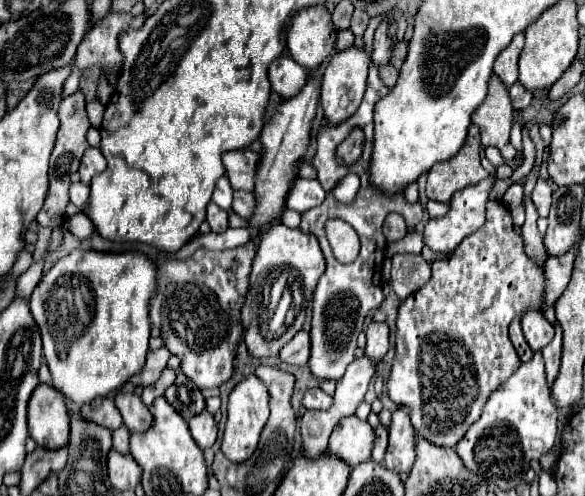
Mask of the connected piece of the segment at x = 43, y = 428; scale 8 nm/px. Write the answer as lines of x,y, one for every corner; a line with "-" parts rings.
38,384
30,396
28,432
38,446
46,446
48,450
58,450
68,444
70,420
66,402
50,384

